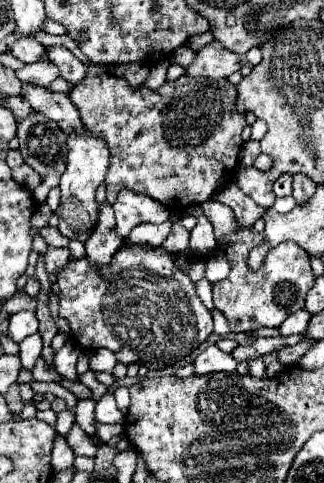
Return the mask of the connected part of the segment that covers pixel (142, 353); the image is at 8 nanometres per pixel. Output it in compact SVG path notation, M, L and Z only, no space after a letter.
M122 247L108 265L96 269L88 263L88 259L74 259L58 273L60 301L62 301L62 317L72 327L74 341L84 349L110 349L118 363L130 365L140 363L150 371L158 371L170 365L180 363L194 349L198 349L214 331L212 315L202 305L196 295L196 287L190 277L180 271L170 253L162 247Z

